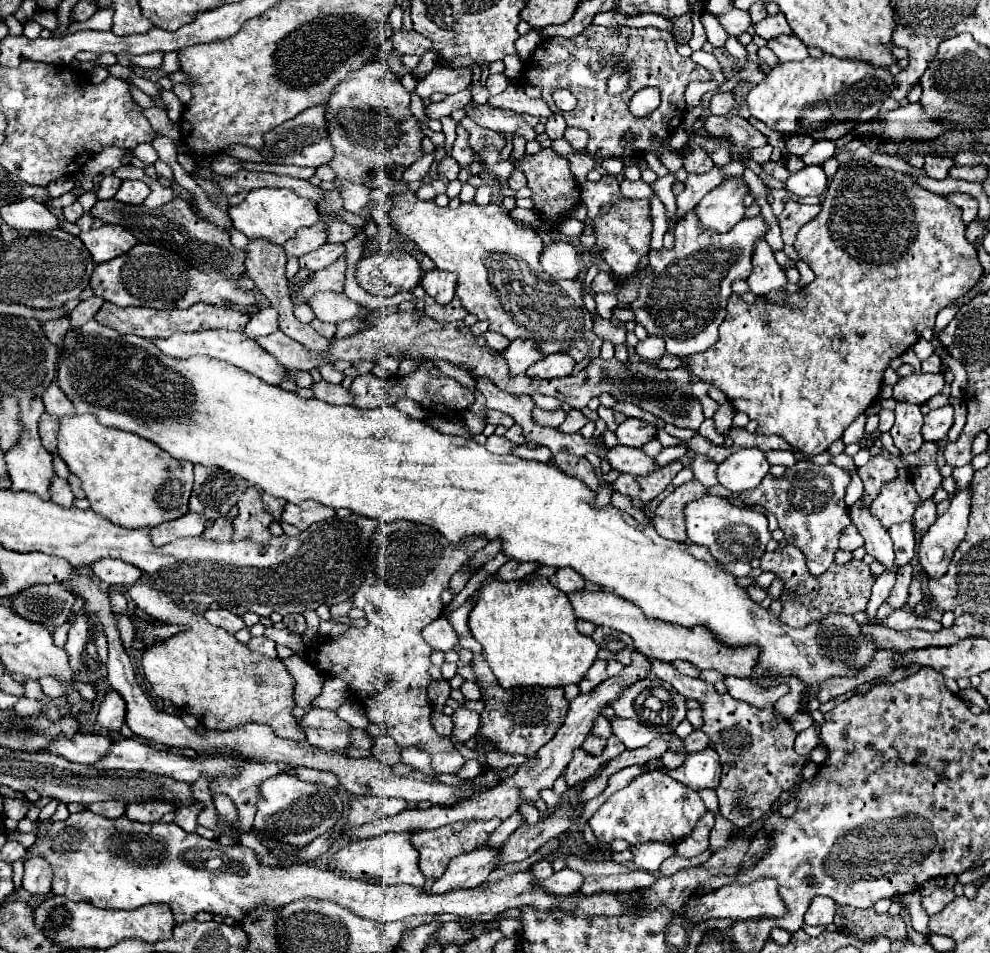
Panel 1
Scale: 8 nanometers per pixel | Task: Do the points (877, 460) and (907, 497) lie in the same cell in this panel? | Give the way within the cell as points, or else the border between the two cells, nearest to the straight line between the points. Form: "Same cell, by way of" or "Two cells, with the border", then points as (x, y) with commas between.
Two cells, with the border (870, 506), (871, 501), (878, 497), (880, 491), (884, 488), (884, 485), (892, 481), (893, 478), (896, 478), (897, 468), (899, 466)

